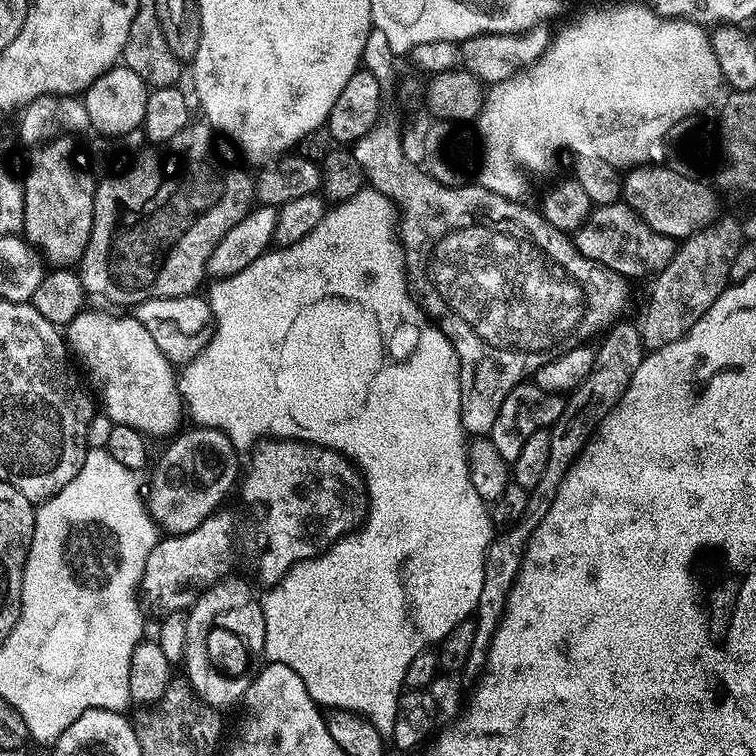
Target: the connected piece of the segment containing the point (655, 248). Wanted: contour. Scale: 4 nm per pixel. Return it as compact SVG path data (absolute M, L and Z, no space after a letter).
M623 202L593 207L584 225L575 232L574 243L586 258L625 278L648 275L651 277L661 272L674 258L678 247L677 241L672 237L658 234L658 230L650 230L650 226L642 222L640 215Z

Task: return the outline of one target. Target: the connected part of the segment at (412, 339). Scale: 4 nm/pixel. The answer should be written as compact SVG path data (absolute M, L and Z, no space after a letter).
M365 186L344 203L329 207L322 222L318 222L318 226L314 226L314 230L310 230L310 234L306 234L306 238L298 243L273 247L250 262L246 270L238 270L238 274L233 276L219 277L213 284L216 285L206 292L214 321L212 336L203 350L178 372L180 398L183 407L192 411L191 423L201 428L221 428L238 450L251 449L268 437L304 440L307 444L333 448L355 463L368 485L370 507L362 527L343 536L327 552L293 564L262 597L265 657L271 663L290 666L290 670L294 670L294 674L306 682L306 690L317 706L356 712L367 718L381 736L391 737L400 697L405 691L406 670L414 658L439 645L446 634L454 630L454 626L475 613L478 594L482 594L484 559L494 539L494 525L486 501L478 498L468 473L466 433L460 417L460 359L444 331L421 311L417 301L410 295L408 274L404 271L404 250L398 239L398 220L390 211L389 200L375 186Z

